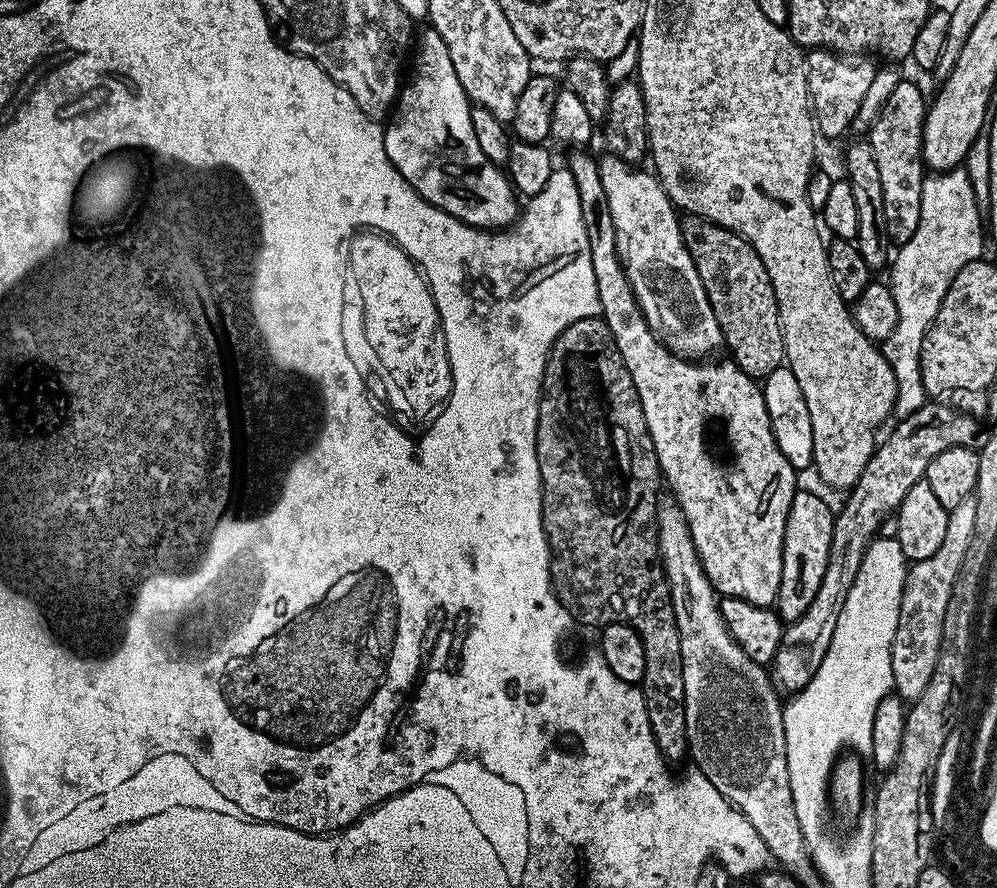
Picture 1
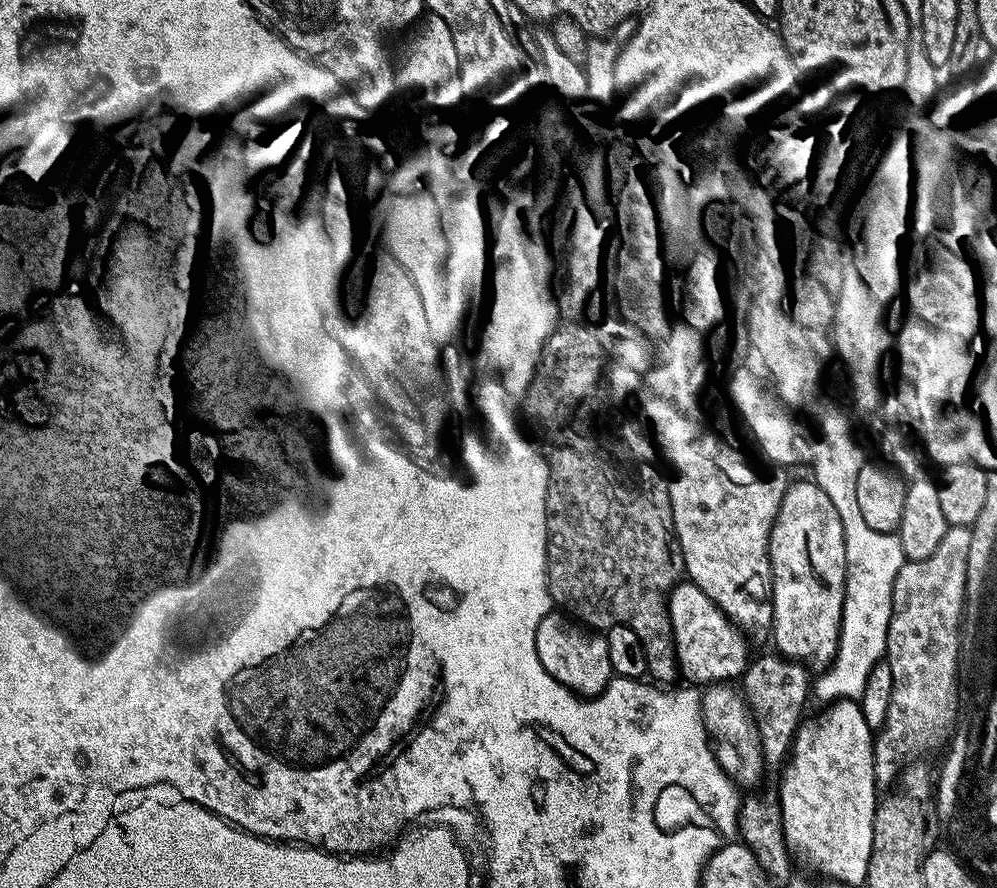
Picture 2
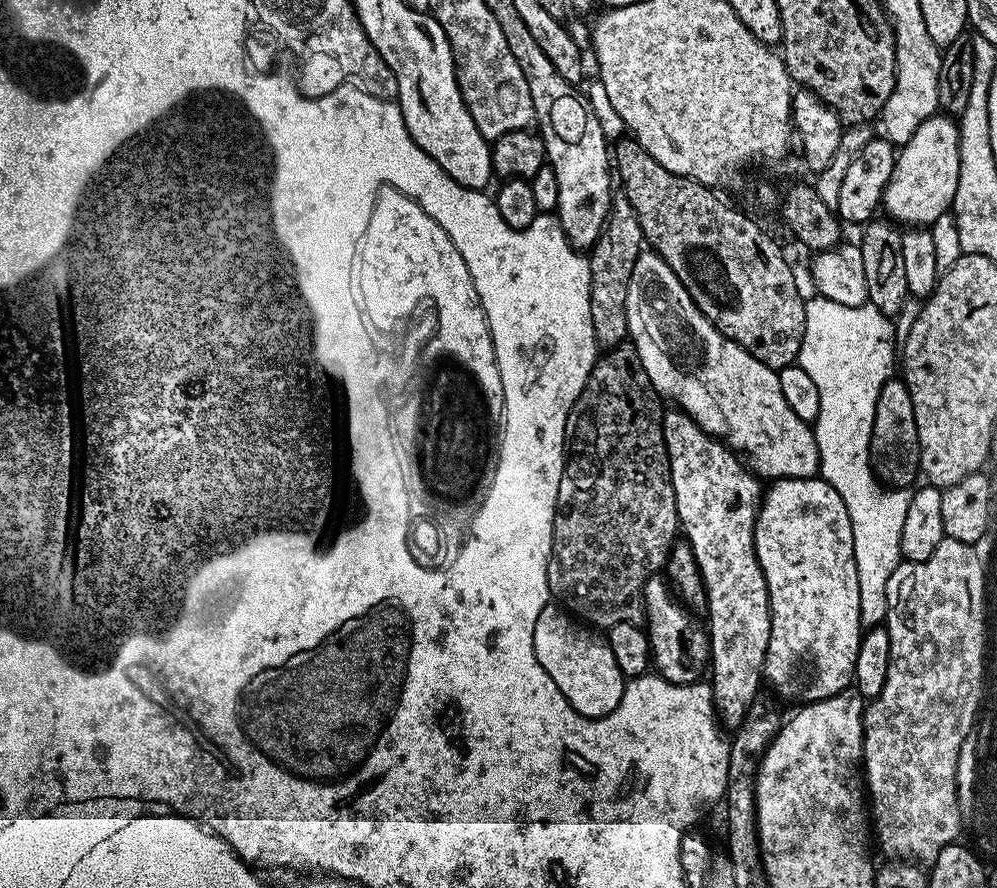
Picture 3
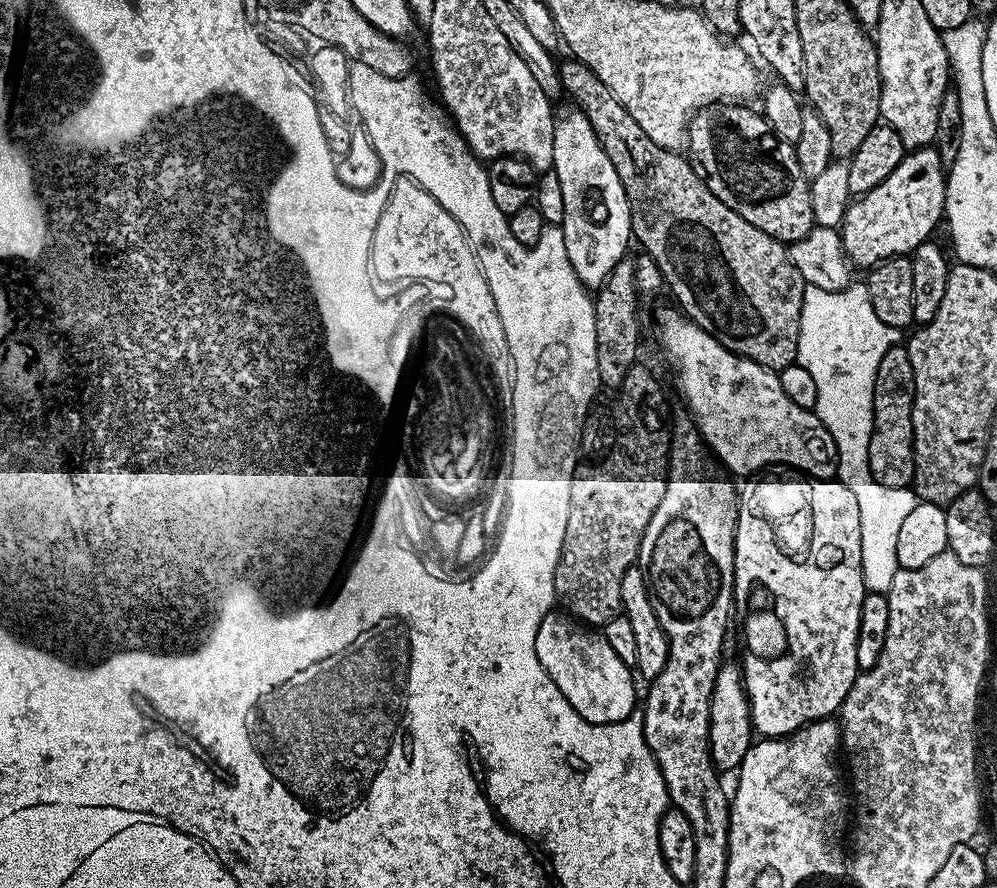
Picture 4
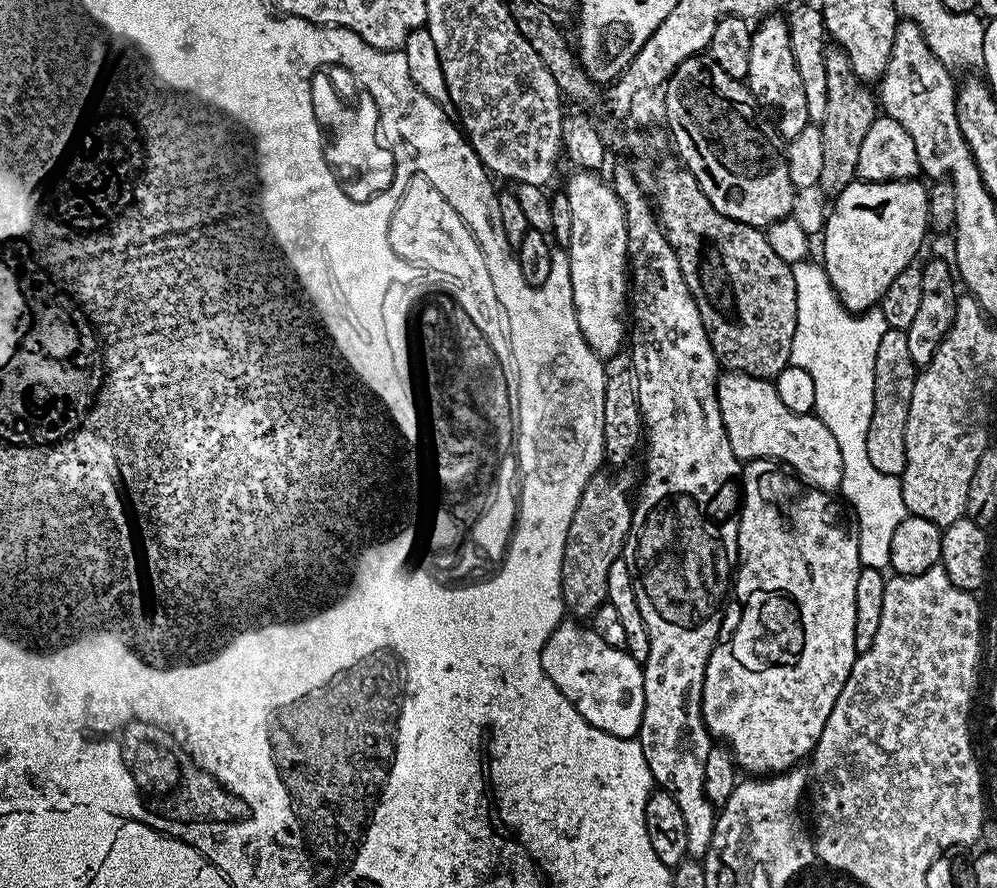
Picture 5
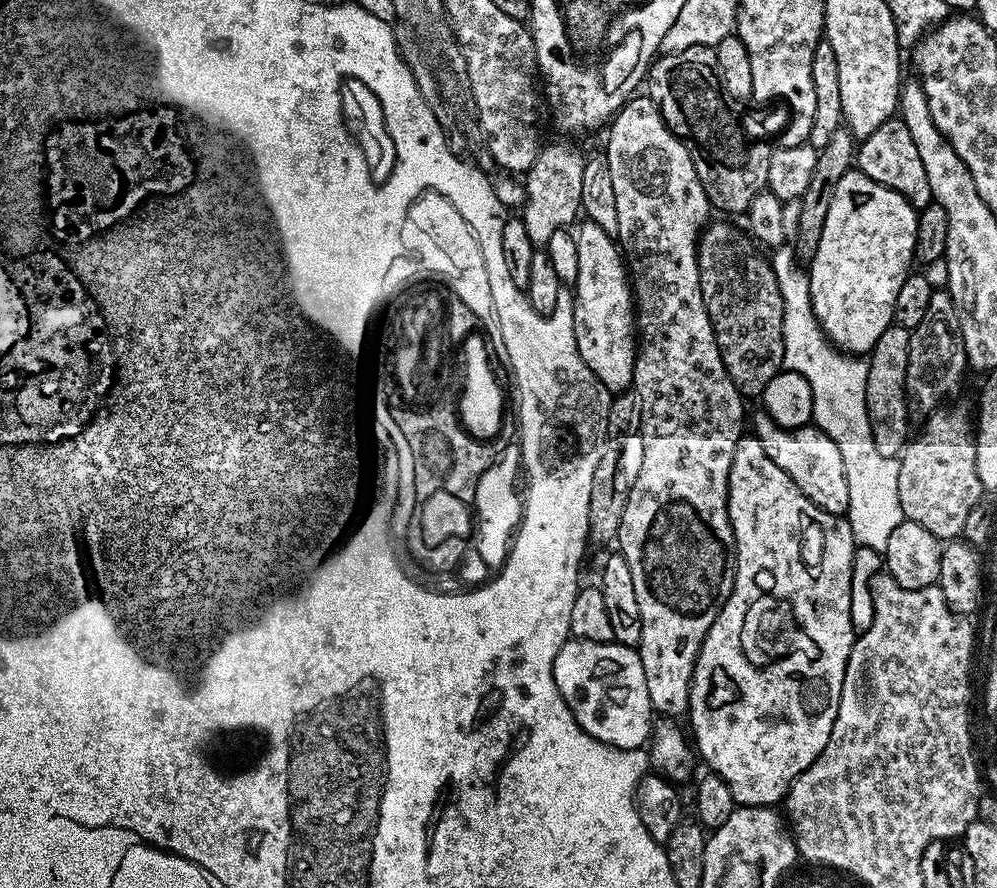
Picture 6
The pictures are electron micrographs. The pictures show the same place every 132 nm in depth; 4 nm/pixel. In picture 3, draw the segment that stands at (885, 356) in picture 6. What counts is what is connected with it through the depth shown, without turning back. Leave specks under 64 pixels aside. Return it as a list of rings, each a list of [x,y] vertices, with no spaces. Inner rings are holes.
[[[889,378],[878,394],[878,406],[874,410],[874,426],[868,447],[869,464],[873,475],[887,487],[908,488],[919,475],[920,439],[914,422],[914,402],[910,402],[910,390],[903,379]]]

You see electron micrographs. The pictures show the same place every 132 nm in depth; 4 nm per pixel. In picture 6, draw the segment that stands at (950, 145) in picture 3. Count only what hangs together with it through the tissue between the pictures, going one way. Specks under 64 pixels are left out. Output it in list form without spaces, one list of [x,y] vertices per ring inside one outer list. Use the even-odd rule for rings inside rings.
[[[849,170],[842,174],[838,190],[834,190],[834,198],[830,201],[826,226],[822,226],[822,242],[818,242],[818,250],[807,269],[812,312],[825,336],[841,352],[871,353],[878,338],[882,338],[882,330],[894,323],[894,301],[898,299],[898,290],[902,287],[902,282],[906,282],[914,264],[917,215],[917,209],[912,207],[905,196],[884,188],[866,173]]]

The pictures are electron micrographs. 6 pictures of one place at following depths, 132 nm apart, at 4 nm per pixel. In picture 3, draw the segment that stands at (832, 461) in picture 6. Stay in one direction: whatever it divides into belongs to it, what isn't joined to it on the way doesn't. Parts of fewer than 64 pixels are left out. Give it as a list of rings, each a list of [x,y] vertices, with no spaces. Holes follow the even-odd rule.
[[[640,252],[638,262],[634,262],[634,271],[630,273],[630,290],[626,290],[626,318],[629,337],[635,341],[638,358],[642,358],[642,366],[646,366],[646,374],[650,374],[650,382],[656,392],[667,401],[674,400],[675,405],[705,433],[724,440],[733,451],[746,458],[757,477],[765,481],[768,479],[768,482],[807,480],[819,473],[820,451],[815,431],[790,409],[782,394],[779,373],[759,362],[740,344],[722,335],[702,314],[702,310],[698,310],[688,287],[657,252]]]

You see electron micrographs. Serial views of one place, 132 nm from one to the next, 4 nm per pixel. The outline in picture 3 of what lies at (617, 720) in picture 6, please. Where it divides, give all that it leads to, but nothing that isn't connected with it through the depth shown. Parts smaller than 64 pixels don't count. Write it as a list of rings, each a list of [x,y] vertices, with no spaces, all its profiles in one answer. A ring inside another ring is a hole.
[[[549,606],[538,614],[536,637],[532,639],[534,654],[542,670],[554,678],[554,686],[558,686],[573,712],[589,718],[609,716],[618,702],[622,702],[626,683],[622,670],[618,670],[618,662],[614,662],[607,639],[592,632],[595,631],[569,615],[563,607]]]

